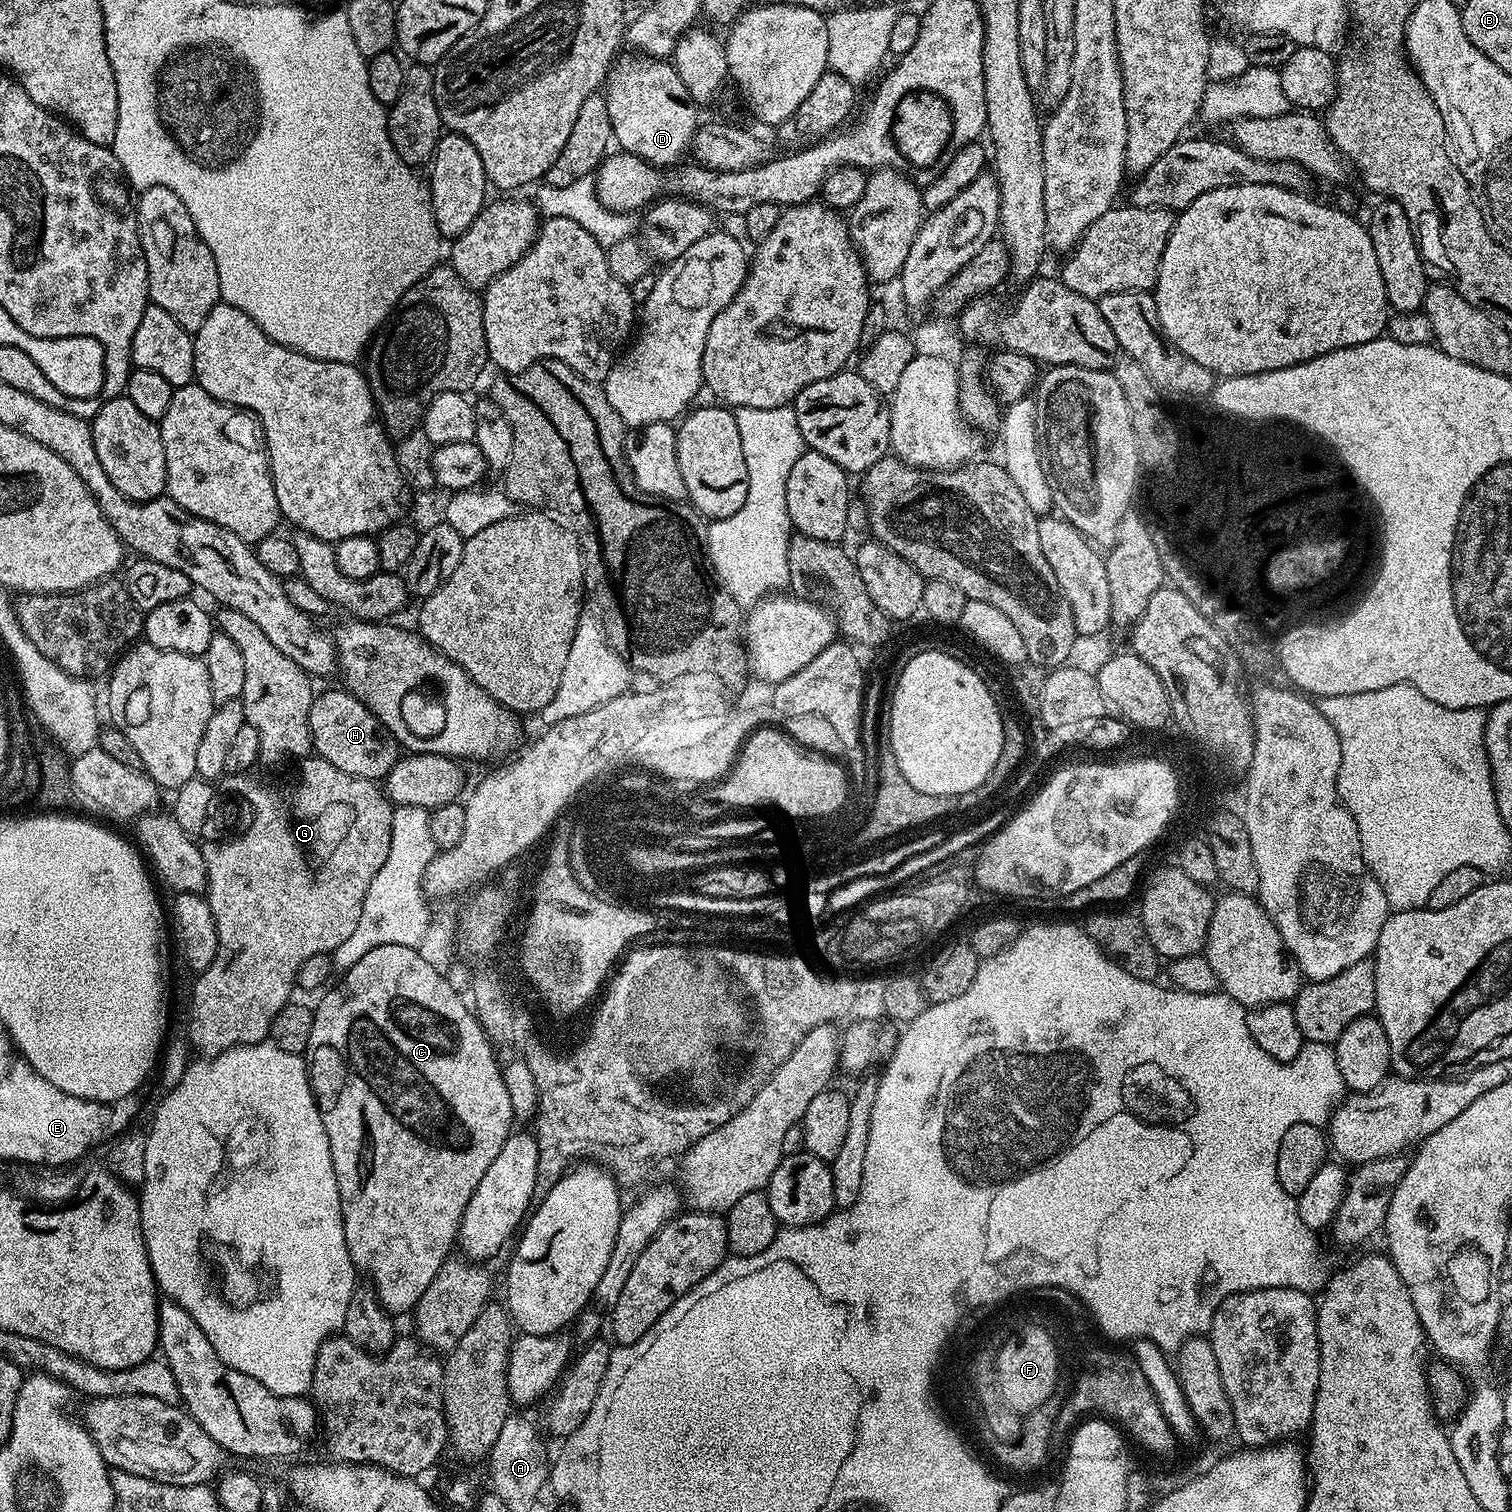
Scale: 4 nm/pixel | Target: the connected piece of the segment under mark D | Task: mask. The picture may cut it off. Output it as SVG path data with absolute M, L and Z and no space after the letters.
M621 55L613 63L602 88L615 143L648 164L679 165L683 161L680 159L689 155L692 139L696 137L698 105L690 98L682 78L678 78L676 67L667 59L630 55Z

